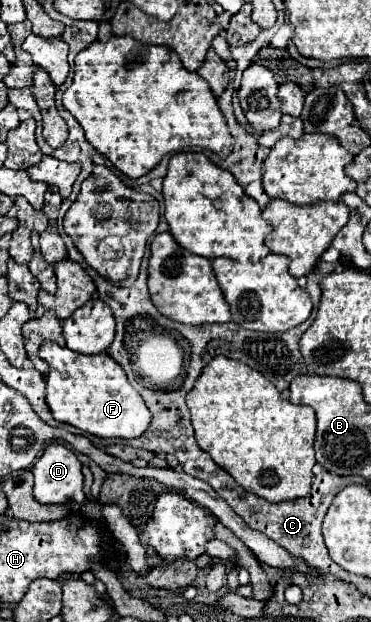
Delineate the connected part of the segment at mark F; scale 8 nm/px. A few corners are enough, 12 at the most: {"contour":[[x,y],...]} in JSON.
{"contour":[[43,343],[57,421],[109,439],[151,413],[107,353]]}

